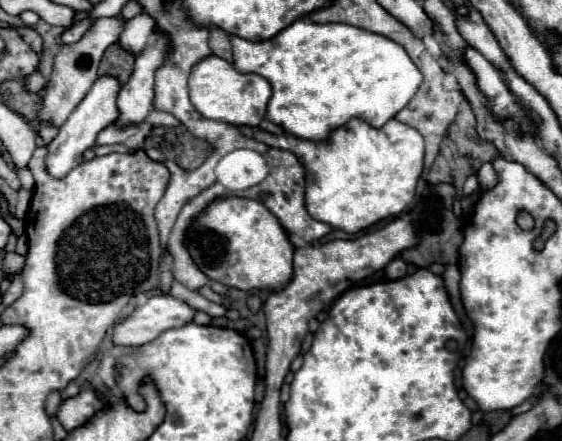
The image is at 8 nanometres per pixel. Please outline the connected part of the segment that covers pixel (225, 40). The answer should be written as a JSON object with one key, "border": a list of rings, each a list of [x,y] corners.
{"border":[[[211,28],[211,36],[209,36],[209,46],[213,50],[215,56],[225,58],[227,62],[233,62],[233,50],[231,50],[231,42],[229,36],[219,30],[219,28]]]}

